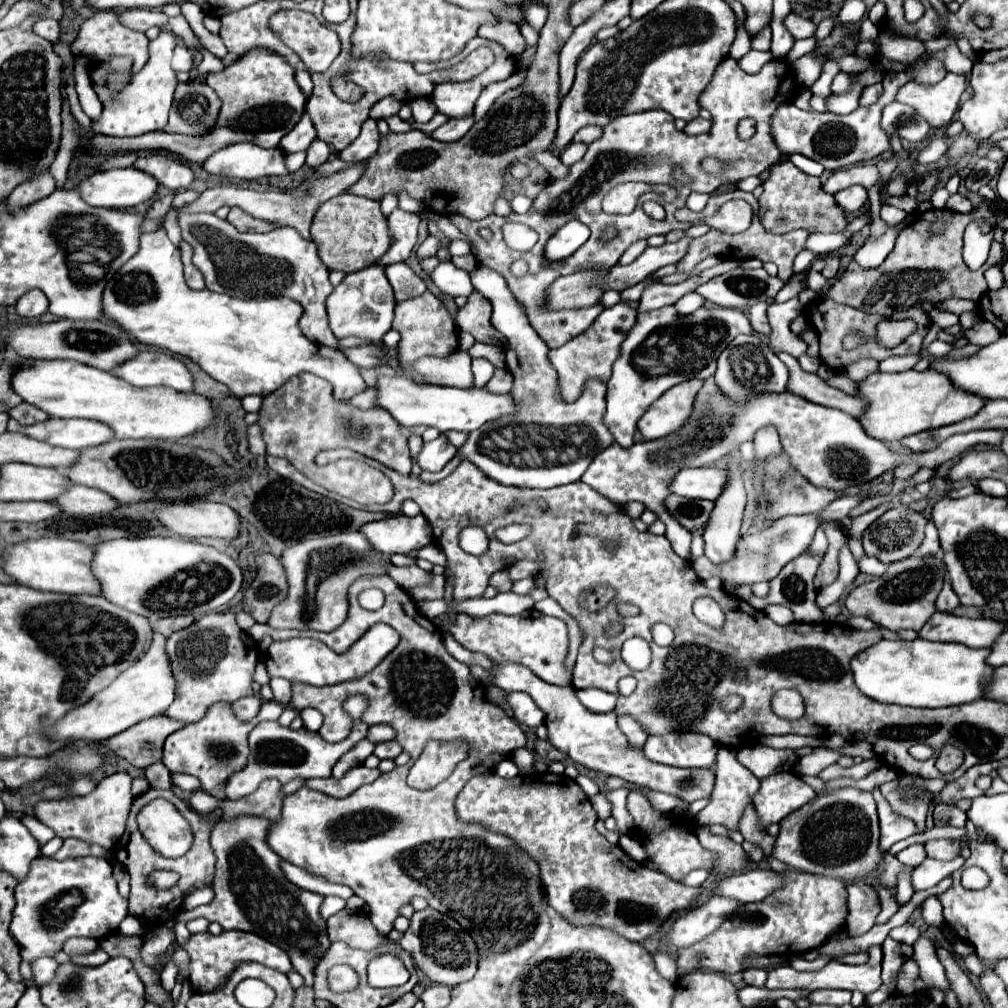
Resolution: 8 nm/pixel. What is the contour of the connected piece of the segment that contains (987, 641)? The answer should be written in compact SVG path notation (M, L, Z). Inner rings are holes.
M934 612L918 636L934 642L960 642L970 648L988 648L1000 632L1004 632L1004 624L996 620Z

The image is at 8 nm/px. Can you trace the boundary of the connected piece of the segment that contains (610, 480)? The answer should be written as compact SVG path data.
M712 378L704 380L704 386L694 402L692 418L686 422L680 434L672 434L668 438L660 438L656 442L638 442L632 448L624 450L618 444L612 444L608 450L596 454L592 464L582 476L582 482L588 484L598 494L606 496L614 504L624 504L630 500L642 502L646 508L658 514L658 518L666 524L666 538L672 544L672 550L688 560L690 558L691 532L684 530L674 518L664 514L664 498L670 494L668 478L686 466L706 466L728 454L728 450L738 448L742 442L752 440L754 432L762 426L776 426L784 452L790 456L792 466L806 476L814 486L832 486L834 490L846 490L850 486L862 486L884 474L892 466L900 466L904 462L918 462L922 468L938 468L940 464L964 454L966 450L986 444L1000 446L1000 438L1004 432L1000 430L974 430L968 434L954 434L944 440L930 454L908 454L904 458L896 456L884 442L872 440L864 434L860 422L850 414L844 414L834 408L824 408L794 394L760 394L756 398L748 398L748 402L736 404L720 390Z

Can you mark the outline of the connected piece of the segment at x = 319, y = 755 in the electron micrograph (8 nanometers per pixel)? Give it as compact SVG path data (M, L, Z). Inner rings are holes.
M262 722L250 732L248 764L244 770L240 770L238 774L232 774L228 778L226 796L230 800L248 796L266 778L276 778L276 780L280 780L280 784L286 784L294 778L328 778L332 774L332 766L338 762L338 758L368 734L364 730L366 730L366 724L356 722L354 732L348 738L344 738L342 742L330 744L318 732L310 732L306 728L290 730L290 728L282 728L278 722Z

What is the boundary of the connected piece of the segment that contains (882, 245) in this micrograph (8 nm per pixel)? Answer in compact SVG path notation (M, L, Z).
M912 214L898 226L886 230L882 236L878 238L868 238L864 242L864 246L854 254L854 260L860 264L860 266L866 266L866 268L872 268L872 266L880 266L884 262L884 258L892 252L894 248L894 242L898 238L898 234L902 232L902 228L906 228L912 220Z

